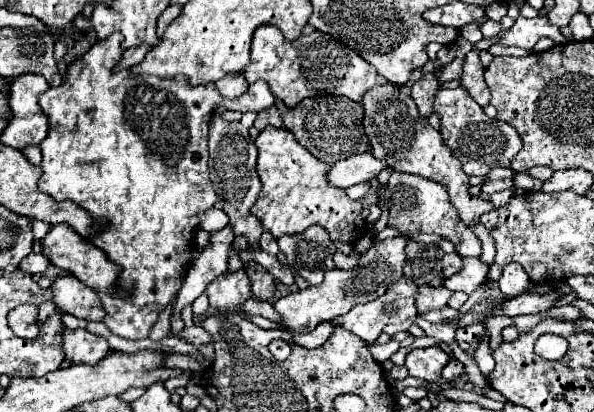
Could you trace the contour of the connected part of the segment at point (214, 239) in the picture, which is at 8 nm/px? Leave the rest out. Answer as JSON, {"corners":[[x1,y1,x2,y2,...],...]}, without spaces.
{"corners":[[225,225,219,231,209,233,209,243,201,251,201,255,191,263,191,269,185,275,183,287,177,293,177,303,173,313,181,313,181,309,193,303,211,283,211,279,223,275,227,271,229,247,235,239,231,225]]}

